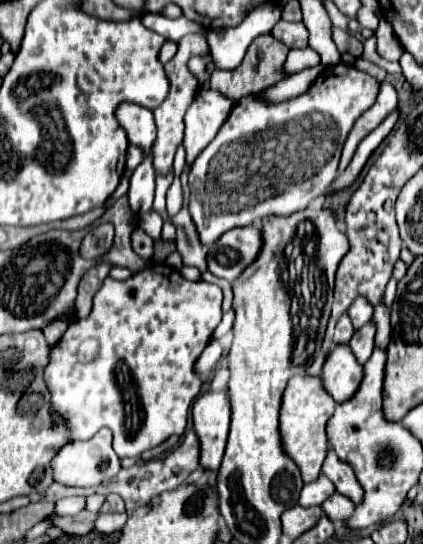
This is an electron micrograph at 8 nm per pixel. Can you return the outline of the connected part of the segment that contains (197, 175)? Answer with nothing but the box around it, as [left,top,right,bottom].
[189,63,379,245]

